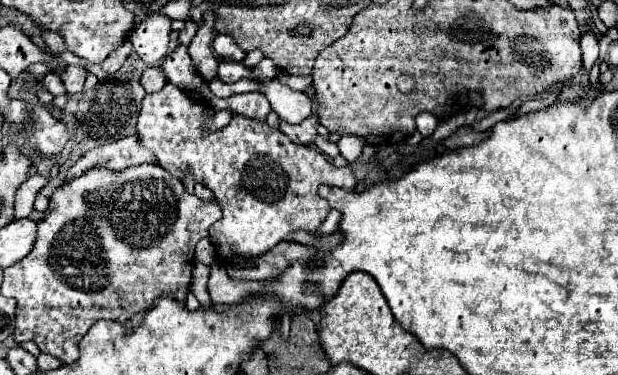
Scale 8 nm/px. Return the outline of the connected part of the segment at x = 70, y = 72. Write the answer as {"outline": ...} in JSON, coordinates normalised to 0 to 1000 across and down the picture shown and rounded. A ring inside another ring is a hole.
{"outline":[[[112,171],[108,176],[108,187],[99,197],[99,192],[92,192],[95,203],[99,203],[99,213],[105,219],[105,235],[108,235],[108,245],[112,251],[125,251],[125,245],[134,245],[134,219],[138,219],[138,203],[141,203],[141,187],[134,181],[134,176],[128,176],[128,171]]]}

